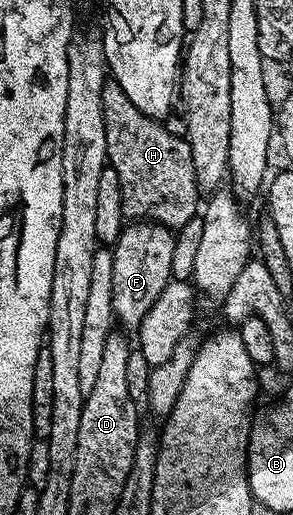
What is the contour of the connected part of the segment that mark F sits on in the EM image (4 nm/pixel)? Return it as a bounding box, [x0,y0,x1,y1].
[111,221,175,329]

